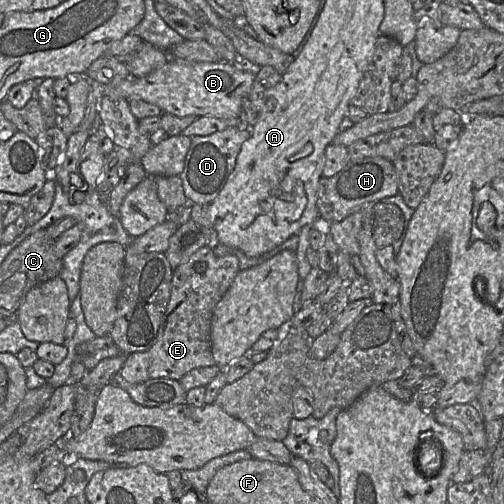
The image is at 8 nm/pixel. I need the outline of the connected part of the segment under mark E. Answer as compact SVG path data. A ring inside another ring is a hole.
M208 246L198 249L186 263L175 268L169 303L155 343L144 352L127 354L119 371L121 377L132 384L156 378L180 380L192 369L215 365L211 349L213 310L239 271L237 256L216 256Z

